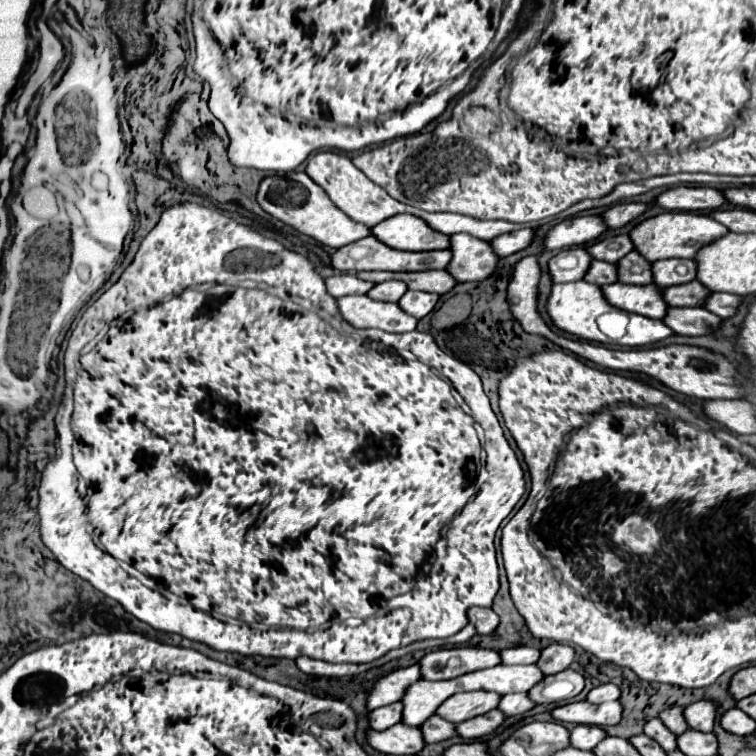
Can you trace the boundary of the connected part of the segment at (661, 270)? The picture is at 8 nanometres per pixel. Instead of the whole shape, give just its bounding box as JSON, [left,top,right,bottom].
[653,259,697,287]

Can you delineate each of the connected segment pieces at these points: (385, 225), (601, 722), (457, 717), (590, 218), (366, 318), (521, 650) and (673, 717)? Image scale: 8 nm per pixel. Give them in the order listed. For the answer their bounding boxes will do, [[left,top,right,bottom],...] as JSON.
[[371,215,449,251],[551,701,623,727],[437,691,501,723],[545,215,609,249],[337,295,417,333],[499,647,541,665],[659,705,689,735]]

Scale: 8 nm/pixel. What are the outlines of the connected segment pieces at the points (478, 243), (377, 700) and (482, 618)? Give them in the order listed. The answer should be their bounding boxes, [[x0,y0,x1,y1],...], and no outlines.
[[447,233,499,281],[367,665,423,709],[469,607,499,635]]

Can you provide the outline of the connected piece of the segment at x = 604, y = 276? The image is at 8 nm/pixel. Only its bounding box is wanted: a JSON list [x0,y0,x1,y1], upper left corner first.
[587,261,619,285]

